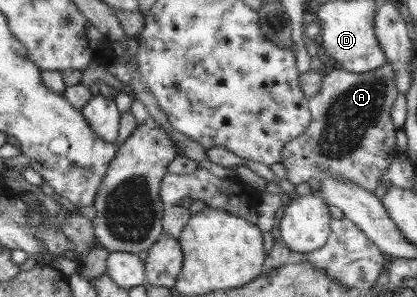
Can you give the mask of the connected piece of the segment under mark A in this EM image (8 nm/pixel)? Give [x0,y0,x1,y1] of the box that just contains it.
[281,61,399,191]

